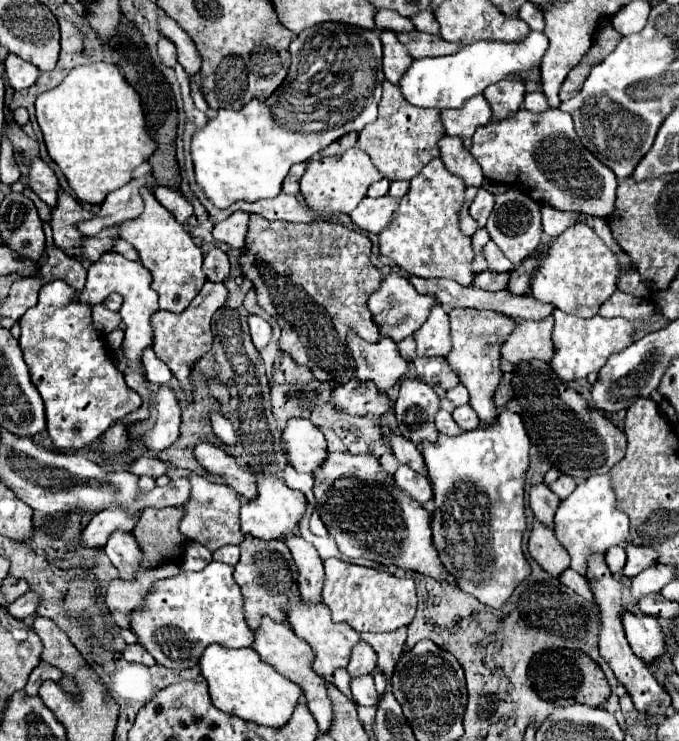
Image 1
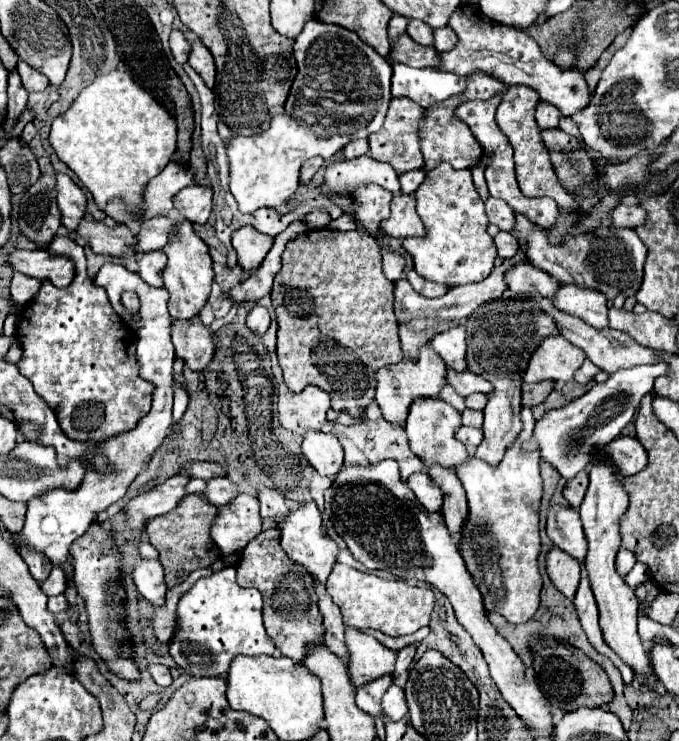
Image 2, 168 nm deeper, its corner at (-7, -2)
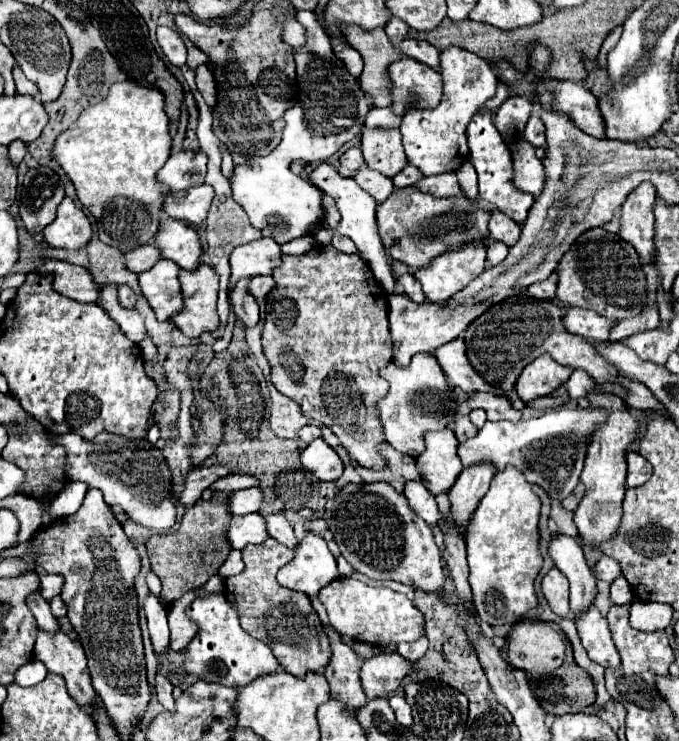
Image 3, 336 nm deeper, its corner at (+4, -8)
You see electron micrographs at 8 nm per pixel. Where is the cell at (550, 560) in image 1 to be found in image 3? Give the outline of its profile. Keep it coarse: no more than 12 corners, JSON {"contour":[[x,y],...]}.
{"contour":[[558,568],[542,578],[542,592],[558,616],[570,616],[568,580]]}

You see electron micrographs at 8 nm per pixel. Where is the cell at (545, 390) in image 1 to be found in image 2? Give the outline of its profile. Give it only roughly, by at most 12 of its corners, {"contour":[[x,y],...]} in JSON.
{"contour":[[615,438],[595,454],[633,476],[647,468],[649,456],[635,438]]}

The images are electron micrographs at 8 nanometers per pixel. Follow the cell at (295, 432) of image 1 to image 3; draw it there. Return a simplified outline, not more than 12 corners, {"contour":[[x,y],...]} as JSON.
{"contour":[[322,438],[302,450],[300,462],[318,480],[338,480],[340,456]]}

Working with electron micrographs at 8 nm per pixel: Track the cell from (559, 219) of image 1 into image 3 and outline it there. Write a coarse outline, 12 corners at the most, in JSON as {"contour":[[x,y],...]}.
{"contour":[[478,112],[466,128],[480,198],[516,224],[534,198],[512,186],[510,150]]}

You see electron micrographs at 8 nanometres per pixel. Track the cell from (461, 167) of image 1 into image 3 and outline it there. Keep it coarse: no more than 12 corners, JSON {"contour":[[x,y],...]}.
{"contour":[[440,50],[442,102],[400,124],[424,176],[468,160],[466,126],[496,94],[488,62]]}

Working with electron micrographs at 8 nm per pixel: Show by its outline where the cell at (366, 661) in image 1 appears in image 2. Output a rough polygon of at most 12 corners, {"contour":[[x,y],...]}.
{"contour":[[391,676],[357,688],[357,706],[387,722],[381,698],[393,684]]}

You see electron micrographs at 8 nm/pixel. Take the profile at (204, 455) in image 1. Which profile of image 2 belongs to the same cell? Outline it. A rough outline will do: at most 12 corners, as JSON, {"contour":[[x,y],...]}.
{"contour":[[259,490],[261,516],[281,524],[291,510],[279,490]]}

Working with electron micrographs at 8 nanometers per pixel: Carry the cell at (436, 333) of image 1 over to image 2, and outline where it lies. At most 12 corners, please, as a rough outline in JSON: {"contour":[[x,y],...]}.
{"contour":[[465,326],[451,328],[431,346],[451,370],[467,370]]}

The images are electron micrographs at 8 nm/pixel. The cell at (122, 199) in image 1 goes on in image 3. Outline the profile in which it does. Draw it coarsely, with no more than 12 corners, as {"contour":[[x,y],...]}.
{"contour":[[178,152],[156,180],[176,194],[204,184],[206,156]]}

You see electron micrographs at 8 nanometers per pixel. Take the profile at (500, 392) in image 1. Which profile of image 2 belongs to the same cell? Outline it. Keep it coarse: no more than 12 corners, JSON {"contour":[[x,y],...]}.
{"contour":[[555,382],[523,384],[523,406],[541,404]]}

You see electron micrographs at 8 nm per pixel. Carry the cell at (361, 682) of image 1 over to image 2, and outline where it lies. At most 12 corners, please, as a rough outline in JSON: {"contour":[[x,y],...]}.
{"contour":[[391,684],[383,712],[391,720],[409,714],[403,688]]}

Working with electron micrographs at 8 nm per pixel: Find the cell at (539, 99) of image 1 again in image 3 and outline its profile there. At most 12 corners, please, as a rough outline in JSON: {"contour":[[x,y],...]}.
{"contour":[[532,116],[524,132],[532,146],[546,146],[544,122]]}

